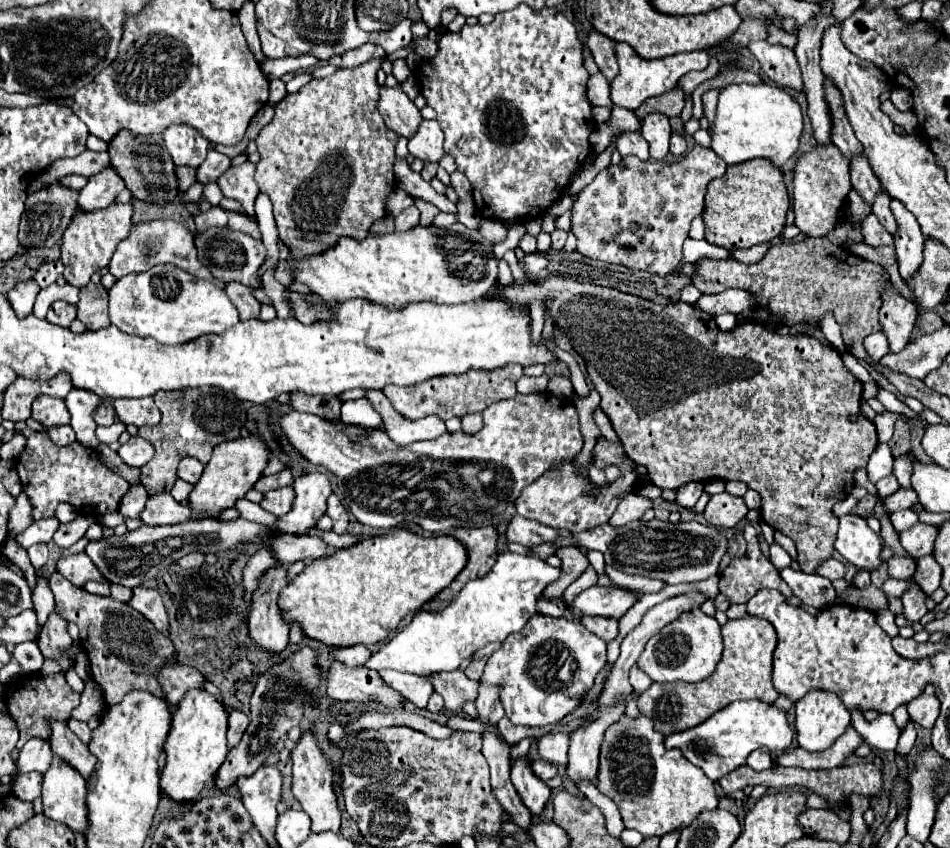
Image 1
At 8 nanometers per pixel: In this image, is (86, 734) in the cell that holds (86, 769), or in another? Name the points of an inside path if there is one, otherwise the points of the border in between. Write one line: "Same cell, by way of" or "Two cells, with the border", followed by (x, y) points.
Two cells, with the border (67, 721), (68, 727), (72, 730), (72, 733), (76, 734), (77, 738), (80, 739), (80, 741), (83, 744), (86, 744), (88, 746)

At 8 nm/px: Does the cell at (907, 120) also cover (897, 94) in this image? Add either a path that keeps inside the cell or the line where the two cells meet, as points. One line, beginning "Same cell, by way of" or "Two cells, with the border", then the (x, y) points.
Two cells, with the border (889, 100), (892, 101), (892, 103), (894, 103), (894, 105), (896, 106), (896, 109), (899, 109), (900, 111), (908, 112), (912, 110)

